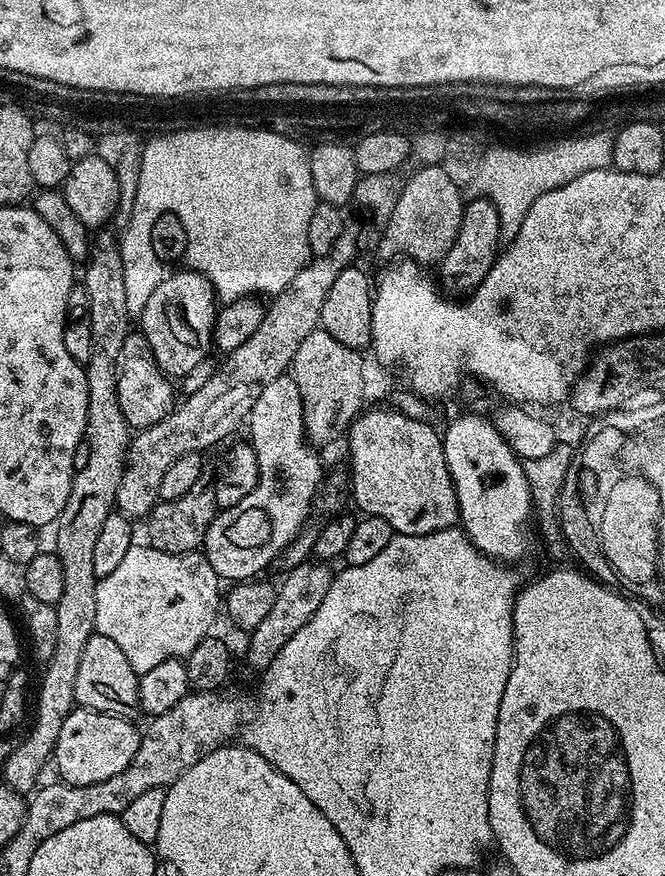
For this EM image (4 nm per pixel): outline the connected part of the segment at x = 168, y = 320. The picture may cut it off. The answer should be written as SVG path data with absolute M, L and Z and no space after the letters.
M169 271L160 279L138 318L139 331L144 333L158 366L169 378L190 375L214 348L212 331L218 311L216 291L202 274L183 271Z

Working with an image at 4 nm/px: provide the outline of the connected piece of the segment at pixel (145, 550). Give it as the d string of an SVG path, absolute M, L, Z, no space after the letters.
M147 542L133 543L130 550L126 550L122 563L118 565L114 571L105 576L99 577L96 585L96 631L95 635L110 638L122 650L122 654L126 654L126 659L130 662L130 666L134 666L137 674L151 670L154 666L167 660L175 660L177 658L186 658L190 654L190 650L194 650L194 646L198 646L198 642L202 642L202 638L206 638L213 631L212 623L216 620L216 615L222 612L222 581L220 575L214 570L214 566L210 566L210 562L199 551L184 552L182 554L174 554L173 552L163 552L152 547Z

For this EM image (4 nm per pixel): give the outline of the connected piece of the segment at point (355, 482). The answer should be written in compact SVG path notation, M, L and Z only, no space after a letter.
M391 407L376 408L373 412L361 411L352 421L346 433L348 456L352 459L350 467L350 496L361 509L361 513L386 518L393 533L402 536L434 534L438 530L457 527L460 507L450 478L450 470L444 457L444 442L439 431L428 425L427 419L415 420L404 416Z

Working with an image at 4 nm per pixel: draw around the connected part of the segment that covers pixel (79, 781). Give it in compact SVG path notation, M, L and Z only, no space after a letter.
M73 707L70 715L62 722L62 730L58 730L58 742L54 751L54 770L65 784L74 786L90 786L94 782L106 782L106 778L114 778L114 774L122 774L126 766L138 754L141 729L132 725L133 721L126 716L111 716L109 712L95 712L92 708Z

